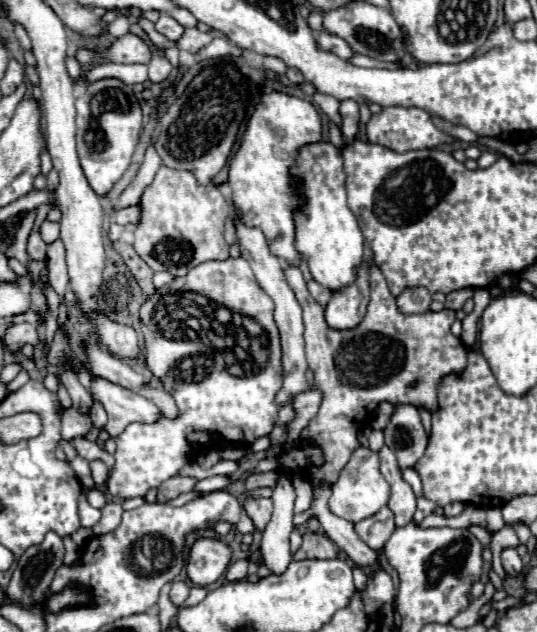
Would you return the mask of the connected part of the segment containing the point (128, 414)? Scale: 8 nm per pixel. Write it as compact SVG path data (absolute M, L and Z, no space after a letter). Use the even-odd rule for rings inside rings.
M92 376L90 390L108 412L106 430L112 438L118 436L130 422L152 422L160 416L158 406L100 376Z

